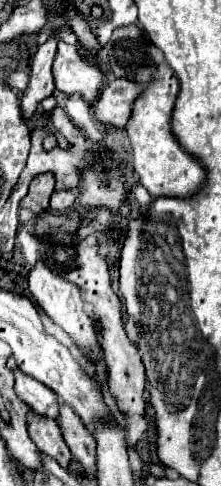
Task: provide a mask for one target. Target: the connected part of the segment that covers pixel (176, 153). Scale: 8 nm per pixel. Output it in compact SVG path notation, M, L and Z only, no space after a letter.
M162 63L156 67L156 79L144 89L144 93L136 99L132 117L126 125L128 139L134 151L134 171L140 175L140 183L154 197L192 197L192 189L204 181L204 169L176 145L176 137L172 137L172 109L176 97L180 93L180 83L170 65Z

